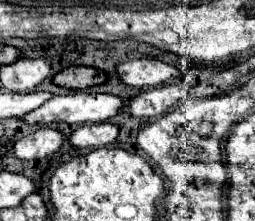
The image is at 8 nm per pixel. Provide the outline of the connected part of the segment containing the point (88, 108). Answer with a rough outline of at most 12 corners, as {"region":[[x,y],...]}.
{"region":[[106,93],[52,95],[26,125],[102,123],[124,103]]}

